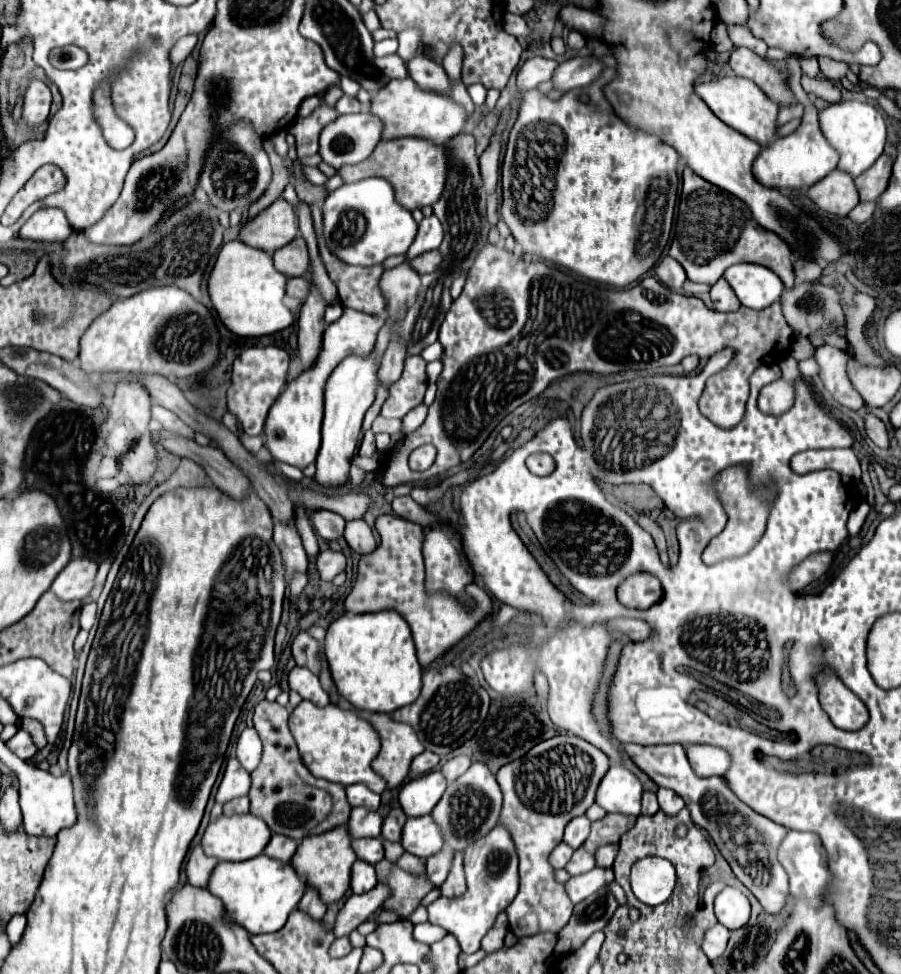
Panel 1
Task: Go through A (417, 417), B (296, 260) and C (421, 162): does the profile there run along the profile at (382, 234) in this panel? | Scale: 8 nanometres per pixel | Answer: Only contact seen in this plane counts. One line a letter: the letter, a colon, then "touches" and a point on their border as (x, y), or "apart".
A: apart
B: apart
C: touches (389, 183)

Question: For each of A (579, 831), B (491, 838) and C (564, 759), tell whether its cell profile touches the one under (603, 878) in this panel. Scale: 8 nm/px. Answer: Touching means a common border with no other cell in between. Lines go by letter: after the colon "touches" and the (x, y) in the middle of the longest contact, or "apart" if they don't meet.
A: apart
B: apart
C: touches (568, 895)

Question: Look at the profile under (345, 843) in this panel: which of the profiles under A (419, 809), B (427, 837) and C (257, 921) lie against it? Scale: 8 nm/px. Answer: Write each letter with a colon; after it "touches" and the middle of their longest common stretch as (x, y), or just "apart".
A: apart
B: apart
C: touches (299, 873)

